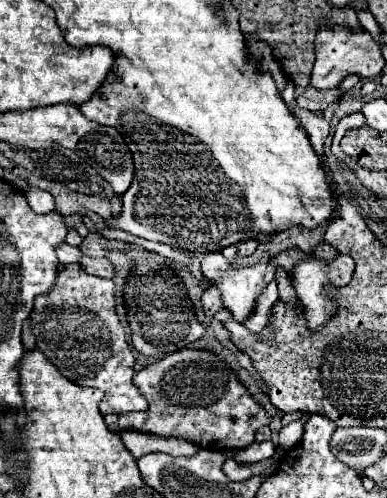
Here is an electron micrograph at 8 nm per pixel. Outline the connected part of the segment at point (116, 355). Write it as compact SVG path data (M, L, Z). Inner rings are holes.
M79 263L65 265L55 289L35 297L31 329L37 339L37 349L41 349L65 377L79 385L99 387L105 393L101 401L103 415L147 409L147 401L133 385L135 357L125 339L125 329L119 323L113 281L85 273Z

